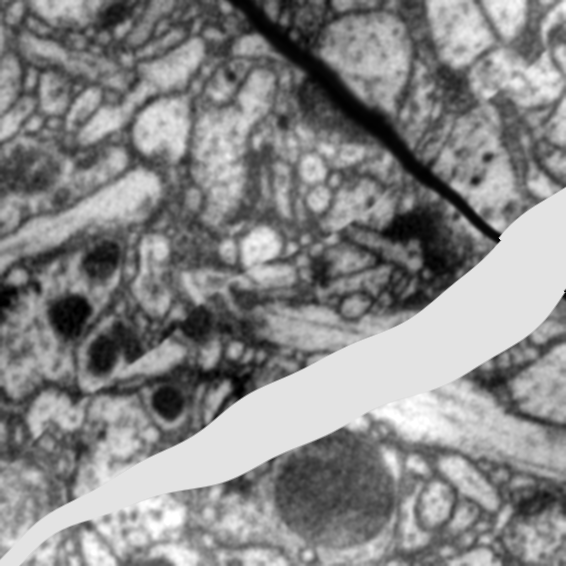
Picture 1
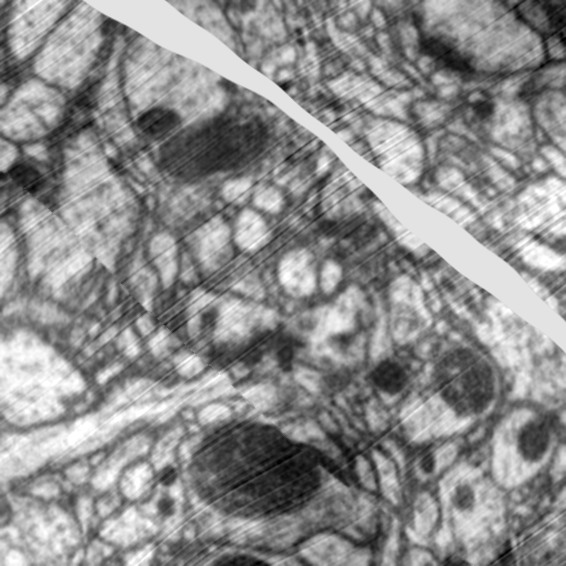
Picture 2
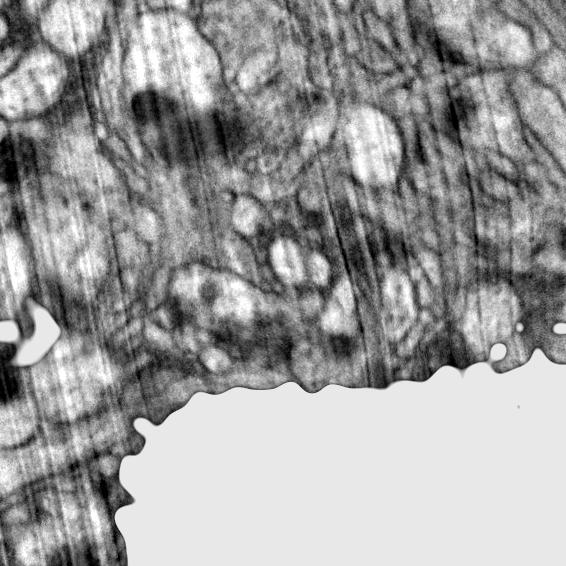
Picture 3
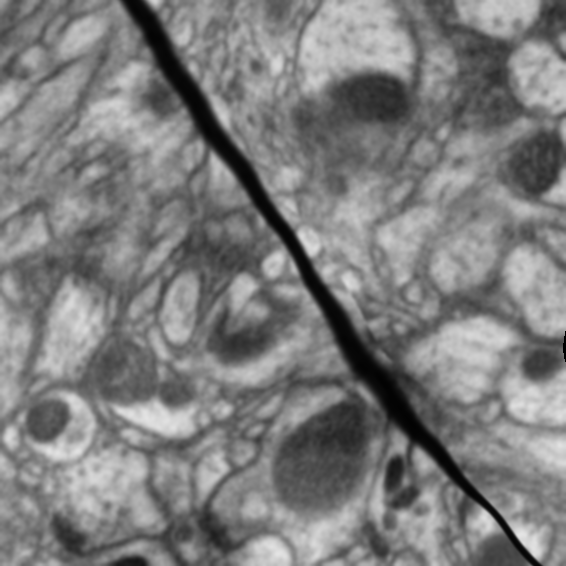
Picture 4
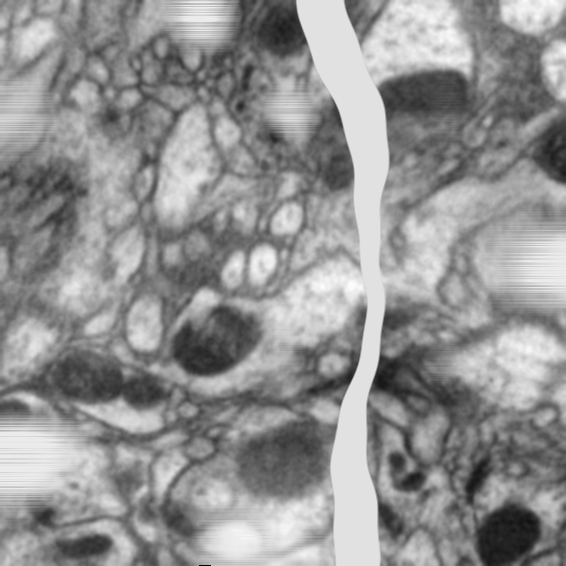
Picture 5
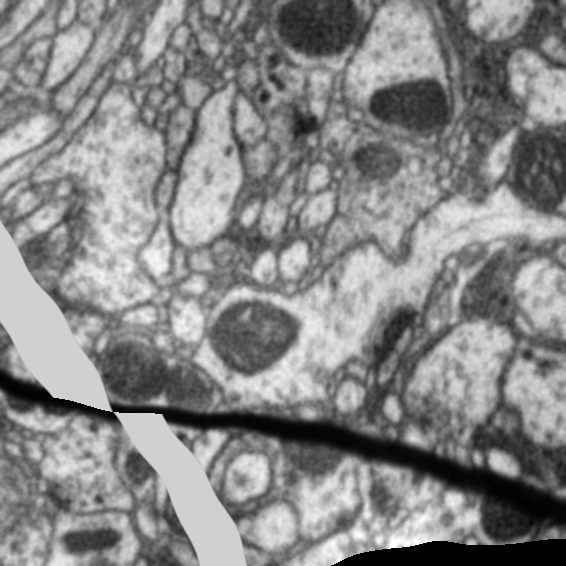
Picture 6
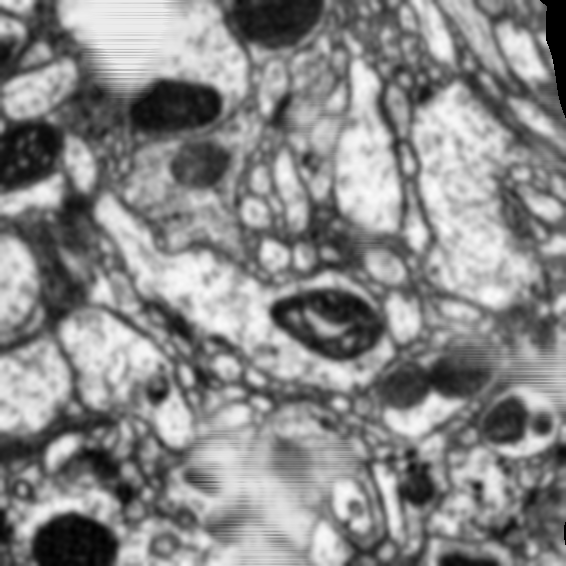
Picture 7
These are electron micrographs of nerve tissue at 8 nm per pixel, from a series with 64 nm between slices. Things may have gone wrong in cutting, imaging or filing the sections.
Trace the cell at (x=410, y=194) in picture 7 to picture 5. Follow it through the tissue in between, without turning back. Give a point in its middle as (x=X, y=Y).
(x=129, y=249)

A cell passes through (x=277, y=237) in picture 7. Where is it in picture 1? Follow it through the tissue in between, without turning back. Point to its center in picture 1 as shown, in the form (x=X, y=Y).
(x=259, y=246)

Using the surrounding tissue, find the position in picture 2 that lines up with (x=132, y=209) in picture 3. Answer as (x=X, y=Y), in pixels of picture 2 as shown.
(x=141, y=229)

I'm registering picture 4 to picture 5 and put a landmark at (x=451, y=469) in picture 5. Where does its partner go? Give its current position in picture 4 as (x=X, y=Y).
(x=444, y=482)

